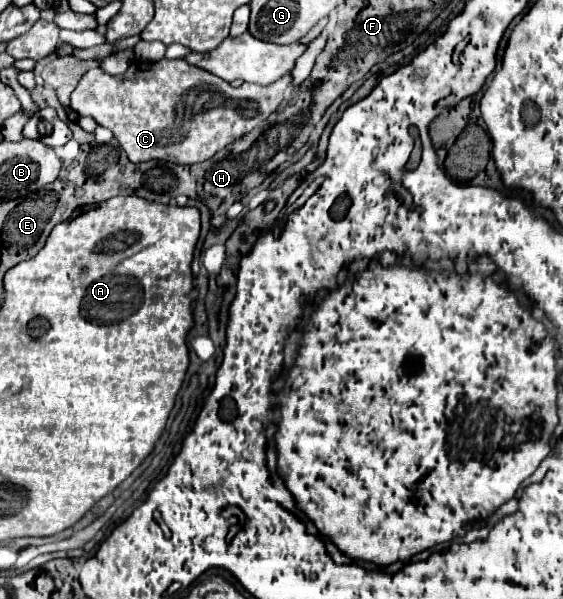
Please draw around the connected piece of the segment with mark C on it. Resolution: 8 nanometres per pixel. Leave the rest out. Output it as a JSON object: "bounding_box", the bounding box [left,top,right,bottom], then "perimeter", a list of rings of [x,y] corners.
{"bounding_box":[72,60,292,164],"perimeter":[[[134,60],[124,74],[112,76],[102,68],[88,70],[72,92],[72,110],[96,120],[114,132],[128,160],[172,160],[178,164],[196,164],[212,158],[218,150],[248,134],[266,122],[284,100],[292,76],[268,84],[230,86],[226,80],[190,66],[186,60],[144,62]]]}

